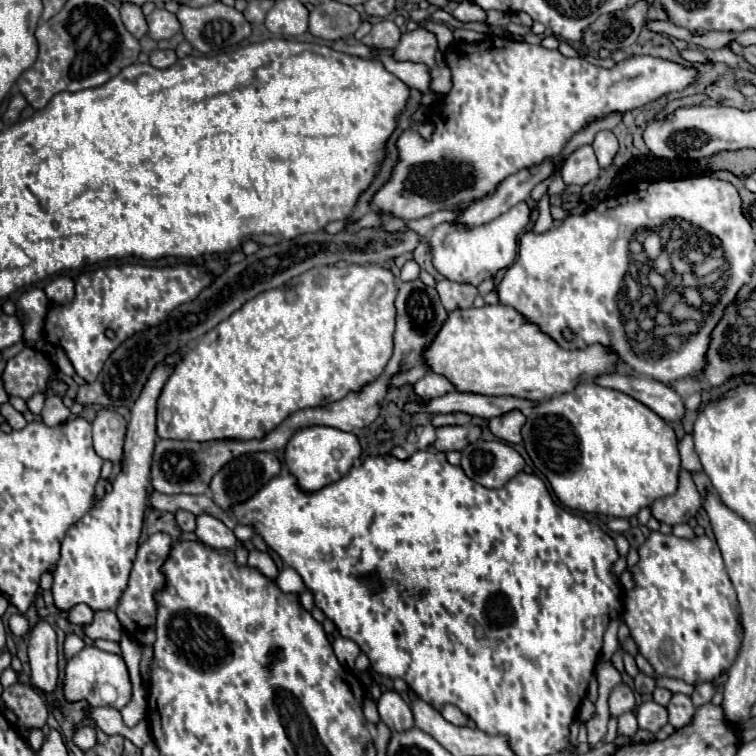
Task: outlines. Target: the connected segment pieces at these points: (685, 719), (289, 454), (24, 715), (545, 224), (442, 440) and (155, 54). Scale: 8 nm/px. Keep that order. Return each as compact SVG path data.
M674 693L672 699L670 699L670 703L666 705L666 709L668 709L668 721L676 729L688 725L690 719L692 719L692 715L694 715L694 711L696 711L694 705L692 705L692 701L690 701L690 697L682 695L682 693Z
M316 425L316 427L300 429L300 431L296 431L296 435L292 435L292 439L288 441L286 451L284 451L284 461L286 461L288 471L296 477L298 487L306 493L314 493L330 483L342 479L350 471L350 467L358 455L360 455L360 443L358 443L356 435L338 431L334 427Z
M16 683L8 689L4 689L2 699L8 709L12 709L18 717L18 729L24 735L24 729L28 727L42 727L48 717L48 707L42 703L38 693L24 683Z
M544 195L544 197L540 199L540 217L538 217L535 222L534 232L544 233L552 227L552 217L550 217L550 213L548 213L548 207L550 207L548 195Z
M464 425L464 427L440 427L436 429L436 441L432 443L434 451L462 451L468 443L474 443L480 437L480 427Z
M156 49L156 51L152 51L150 53L150 65L152 67L156 67L156 69L168 69L168 67L172 67L176 63L176 53L174 51L160 51L160 49Z

